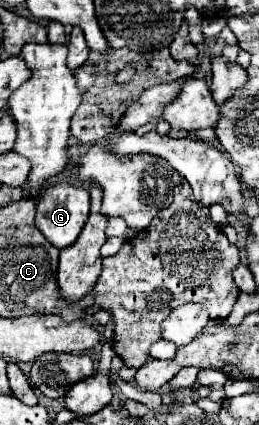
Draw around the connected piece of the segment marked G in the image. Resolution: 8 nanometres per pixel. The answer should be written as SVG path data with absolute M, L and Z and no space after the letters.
M52 184L48 186L42 196L38 198L36 204L36 226L40 228L40 232L46 236L46 240L56 246L56 248L68 248L76 242L76 238L80 236L86 220L88 220L88 212L90 212L90 194L86 188L82 186L72 186L72 184Z

